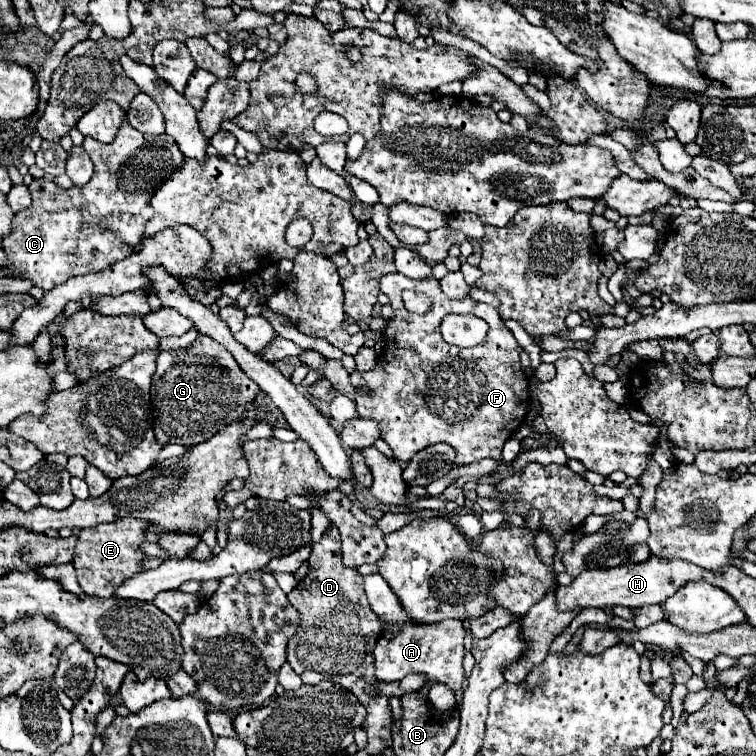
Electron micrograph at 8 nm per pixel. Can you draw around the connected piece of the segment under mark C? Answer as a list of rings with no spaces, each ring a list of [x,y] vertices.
[[[128,122],[120,126],[112,144],[102,144],[94,138],[84,138],[82,146],[94,164],[94,176],[86,186],[74,186],[64,190],[46,178],[32,180],[32,184],[28,186],[32,194],[32,204],[30,208],[14,214],[12,232],[2,240],[2,248],[6,252],[4,268],[10,272],[6,274],[6,278],[20,276],[30,280],[36,288],[48,292],[74,276],[104,270],[106,266],[130,256],[132,248],[142,242],[142,230],[152,218],[148,200],[154,192],[154,186],[162,184],[166,180],[166,174],[178,170],[184,160],[184,154],[178,150],[178,144],[170,140],[168,134],[146,136],[134,130]]]

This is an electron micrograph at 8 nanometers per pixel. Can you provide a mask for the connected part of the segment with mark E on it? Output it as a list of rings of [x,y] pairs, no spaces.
[[[120,518],[108,524],[96,524],[92,528],[82,528],[78,532],[78,544],[74,554],[74,568],[78,576],[80,588],[98,598],[110,598],[114,596],[114,590],[118,584],[122,584],[130,574],[136,574],[142,570],[142,558],[144,554],[138,550],[144,542],[148,526],[146,522],[138,522],[136,518]]]

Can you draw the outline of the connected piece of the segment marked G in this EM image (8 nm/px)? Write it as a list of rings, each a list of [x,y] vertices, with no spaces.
[[[198,336],[188,348],[180,350],[166,350],[158,356],[158,368],[152,376],[152,410],[154,410],[154,434],[158,442],[164,444],[200,444],[212,438],[216,432],[226,428],[232,422],[244,420],[246,418],[246,406],[256,400],[260,394],[258,386],[242,374],[242,368],[236,364],[234,356],[214,342],[212,338]]]

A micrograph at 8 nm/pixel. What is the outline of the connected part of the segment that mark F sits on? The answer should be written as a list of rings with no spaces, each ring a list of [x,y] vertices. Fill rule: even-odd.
[[[394,272],[380,278],[380,288],[390,298],[390,304],[394,308],[394,318],[388,320],[388,326],[384,330],[384,346],[376,366],[370,372],[350,374],[350,382],[356,390],[354,402],[358,416],[378,420],[378,426],[382,426],[382,440],[392,448],[394,458],[400,462],[410,462],[412,456],[418,454],[418,450],[424,450],[426,446],[438,442],[444,442],[454,448],[456,460],[453,462],[453,468],[478,462],[482,458],[500,460],[504,442],[512,436],[512,432],[516,432],[524,424],[524,418],[532,406],[532,398],[530,398],[528,378],[520,366],[520,346],[514,334],[504,326],[498,310],[488,304],[476,302],[472,298],[450,300],[440,290],[440,282],[434,276],[426,280],[412,280],[400,272]],[[406,288],[426,292],[434,300],[432,310],[422,316],[408,312],[402,302],[402,290]],[[452,312],[476,314],[478,318],[488,322],[486,340],[472,348],[446,344],[440,334],[440,322],[446,314]]]

